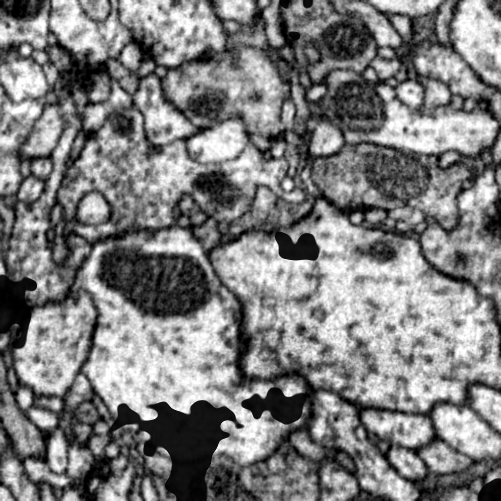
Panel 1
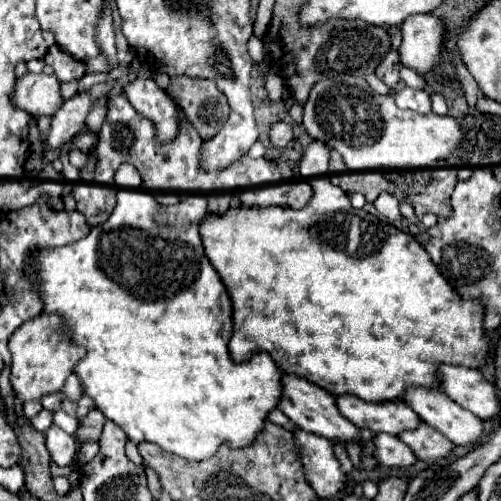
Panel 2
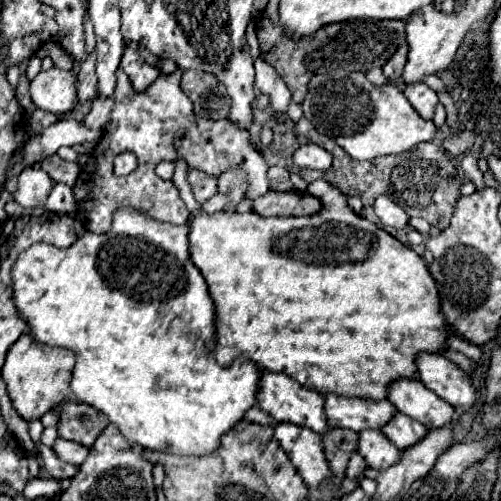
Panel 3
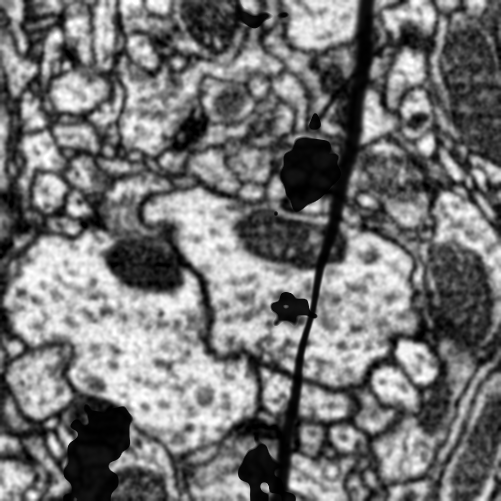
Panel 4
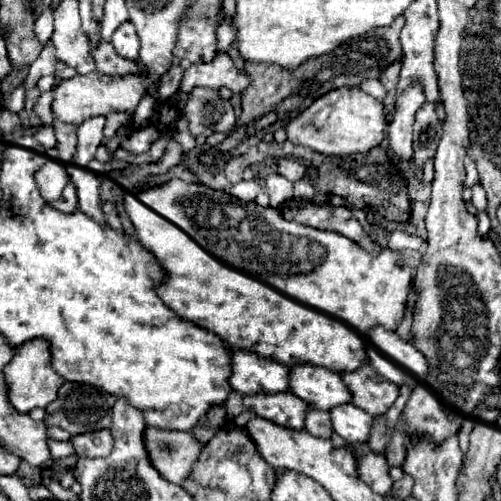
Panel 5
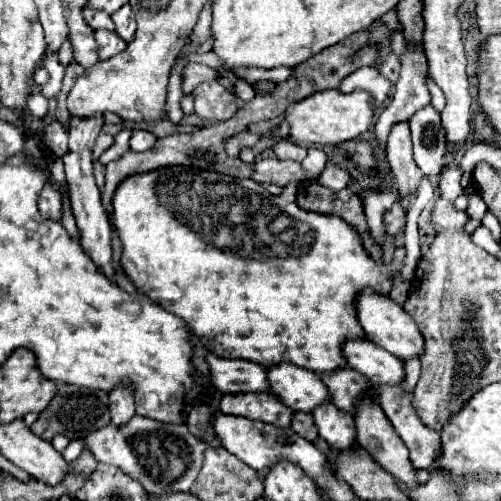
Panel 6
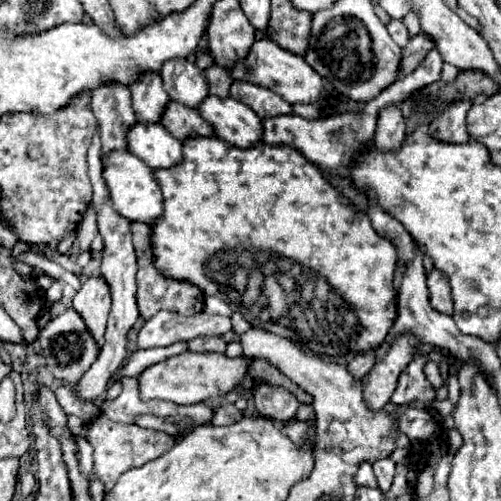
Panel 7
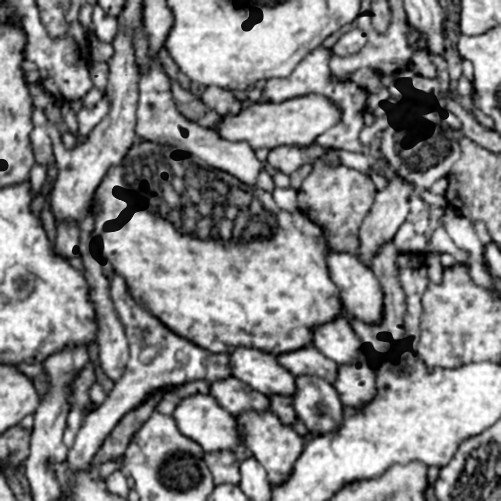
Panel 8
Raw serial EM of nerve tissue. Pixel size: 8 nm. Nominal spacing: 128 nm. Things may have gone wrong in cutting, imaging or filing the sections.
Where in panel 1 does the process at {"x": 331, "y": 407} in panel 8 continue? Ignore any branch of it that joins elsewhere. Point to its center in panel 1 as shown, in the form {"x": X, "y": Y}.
{"x": 406, "y": 463}

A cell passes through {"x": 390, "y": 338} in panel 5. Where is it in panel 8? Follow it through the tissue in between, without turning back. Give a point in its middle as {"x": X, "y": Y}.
{"x": 361, "y": 296}

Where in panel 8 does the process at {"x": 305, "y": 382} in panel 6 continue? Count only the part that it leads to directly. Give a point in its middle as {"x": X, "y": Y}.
{"x": 255, "y": 368}

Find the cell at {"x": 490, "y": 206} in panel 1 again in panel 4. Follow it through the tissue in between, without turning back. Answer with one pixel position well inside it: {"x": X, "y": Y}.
{"x": 468, "y": 263}

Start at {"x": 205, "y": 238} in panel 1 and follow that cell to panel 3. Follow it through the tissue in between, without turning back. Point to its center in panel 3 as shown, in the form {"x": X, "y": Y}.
{"x": 235, "y": 182}

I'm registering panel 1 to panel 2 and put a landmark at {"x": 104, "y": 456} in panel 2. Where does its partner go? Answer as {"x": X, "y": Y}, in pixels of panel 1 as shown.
{"x": 104, "y": 462}

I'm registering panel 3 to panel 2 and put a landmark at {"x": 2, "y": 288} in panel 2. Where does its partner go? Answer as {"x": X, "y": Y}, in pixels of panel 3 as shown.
{"x": 2, "y": 293}

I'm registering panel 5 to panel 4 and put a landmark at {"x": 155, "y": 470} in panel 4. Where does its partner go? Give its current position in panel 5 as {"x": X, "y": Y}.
{"x": 142, "y": 460}

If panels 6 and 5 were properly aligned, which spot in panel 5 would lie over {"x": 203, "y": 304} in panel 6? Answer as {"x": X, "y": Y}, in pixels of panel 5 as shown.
{"x": 207, "y": 296}

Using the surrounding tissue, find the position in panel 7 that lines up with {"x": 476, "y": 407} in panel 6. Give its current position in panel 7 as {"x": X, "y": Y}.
{"x": 35, "y": 81}

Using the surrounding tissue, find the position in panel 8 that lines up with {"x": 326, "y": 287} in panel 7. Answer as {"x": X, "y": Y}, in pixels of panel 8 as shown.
{"x": 173, "y": 219}

